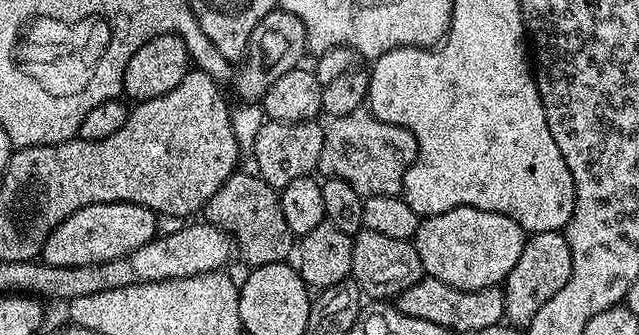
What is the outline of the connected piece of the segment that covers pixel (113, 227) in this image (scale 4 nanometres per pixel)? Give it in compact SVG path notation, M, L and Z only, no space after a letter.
M94 204L69 214L57 230L49 234L41 256L53 266L89 266L97 262L109 262L109 258L121 258L137 246L154 240L156 213L140 204Z

